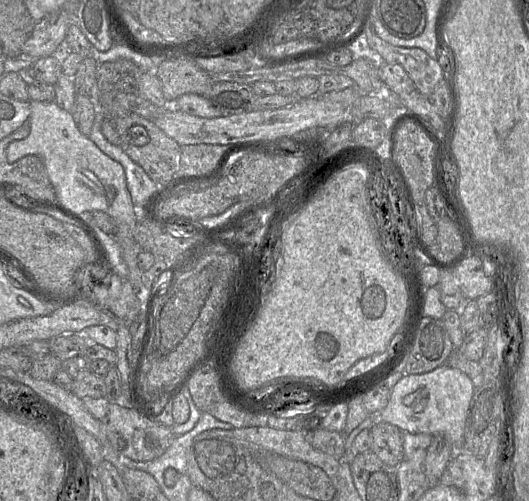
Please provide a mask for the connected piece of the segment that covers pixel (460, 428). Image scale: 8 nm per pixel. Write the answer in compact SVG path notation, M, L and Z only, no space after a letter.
M447 364L427 373L409 374L391 389L388 404L378 413L378 417L397 426L402 432L443 436L455 452L463 450L463 434L474 388L468 375Z

